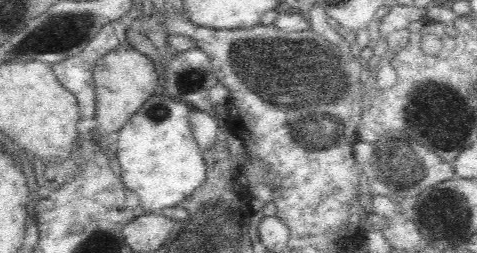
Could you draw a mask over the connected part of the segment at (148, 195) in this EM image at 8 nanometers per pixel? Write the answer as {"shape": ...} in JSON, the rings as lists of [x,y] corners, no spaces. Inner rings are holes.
{"shape":[[[155,94],[118,130],[116,158],[121,165],[120,179],[123,186],[128,191],[135,192],[140,199],[139,211],[141,208],[151,208],[151,212],[171,208],[189,196],[205,180],[206,163],[188,121],[190,110],[190,105],[173,100],[167,94]]]}

